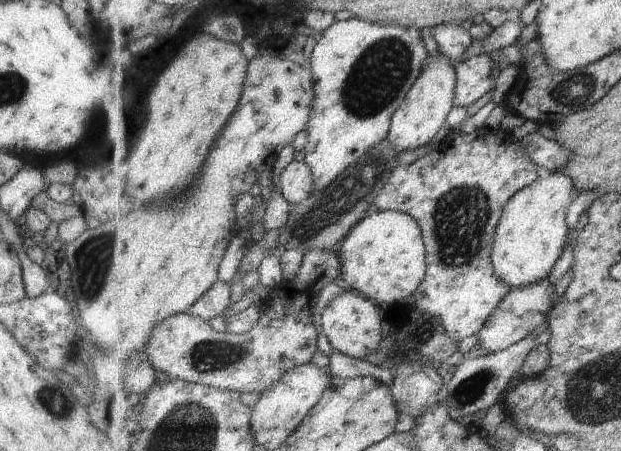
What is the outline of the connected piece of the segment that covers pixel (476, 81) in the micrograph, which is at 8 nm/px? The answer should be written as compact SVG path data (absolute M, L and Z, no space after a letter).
M489 53L473 56L456 64L458 85L456 86L455 107L470 106L478 102L490 90L494 91L501 69L502 65L492 60Z

